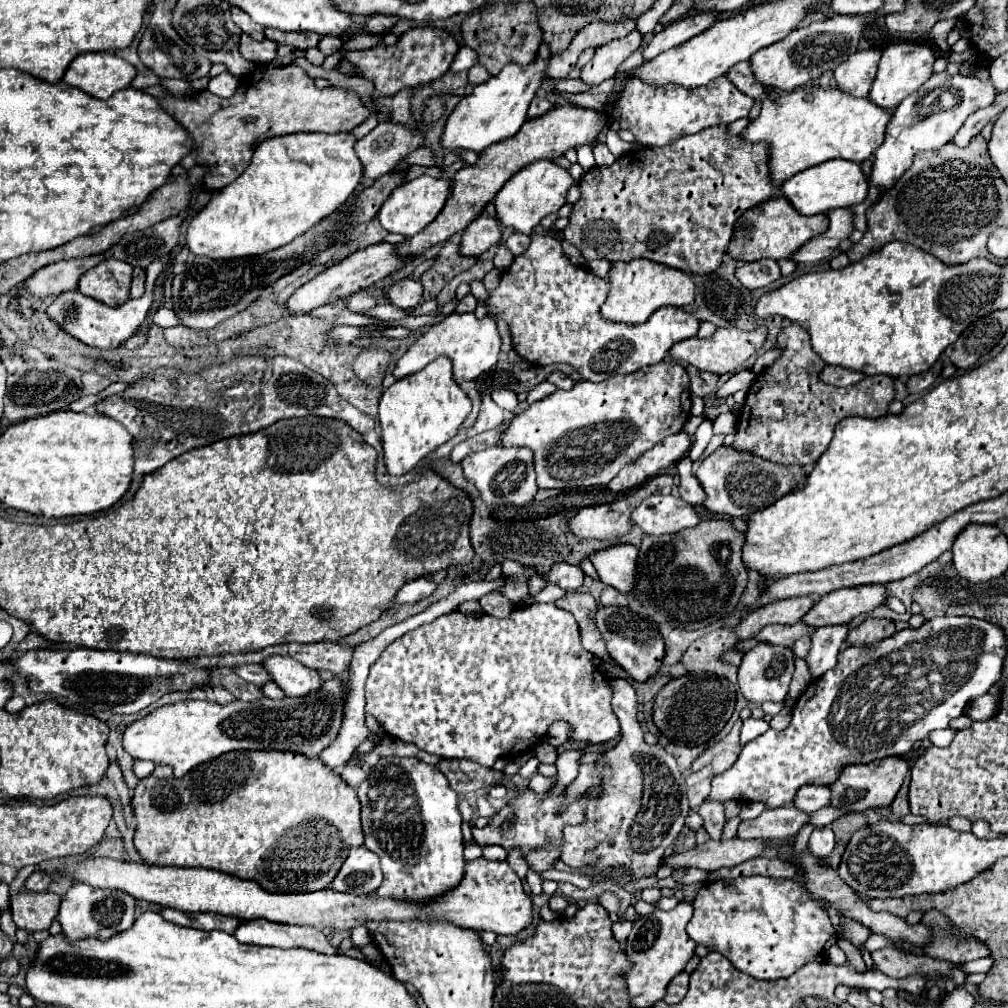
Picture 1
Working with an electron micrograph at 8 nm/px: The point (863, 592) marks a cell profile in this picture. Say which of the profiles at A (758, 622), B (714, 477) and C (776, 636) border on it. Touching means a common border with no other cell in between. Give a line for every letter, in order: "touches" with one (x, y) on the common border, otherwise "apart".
A: touches (808, 610)
B: apart
C: touches (808, 624)

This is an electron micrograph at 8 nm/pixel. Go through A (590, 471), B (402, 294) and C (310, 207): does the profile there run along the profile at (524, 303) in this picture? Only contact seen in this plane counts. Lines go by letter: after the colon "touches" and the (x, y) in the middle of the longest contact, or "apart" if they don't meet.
A: touches (622, 373)
B: apart
C: apart

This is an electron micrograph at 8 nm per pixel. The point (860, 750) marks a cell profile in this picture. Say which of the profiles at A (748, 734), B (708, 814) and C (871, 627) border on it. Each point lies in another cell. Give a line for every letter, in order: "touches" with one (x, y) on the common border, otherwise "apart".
A: touches (756, 737)
B: touches (713, 800)
C: touches (871, 645)

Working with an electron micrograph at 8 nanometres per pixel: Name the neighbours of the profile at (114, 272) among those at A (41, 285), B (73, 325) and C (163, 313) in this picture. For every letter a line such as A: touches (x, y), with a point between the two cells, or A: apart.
A: touches (89, 269)
B: touches (101, 301)
C: apart

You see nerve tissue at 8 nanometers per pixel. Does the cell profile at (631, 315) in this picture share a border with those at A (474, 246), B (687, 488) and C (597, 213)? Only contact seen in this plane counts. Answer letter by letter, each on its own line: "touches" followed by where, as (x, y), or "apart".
A: apart
B: apart
C: touches (654, 261)

